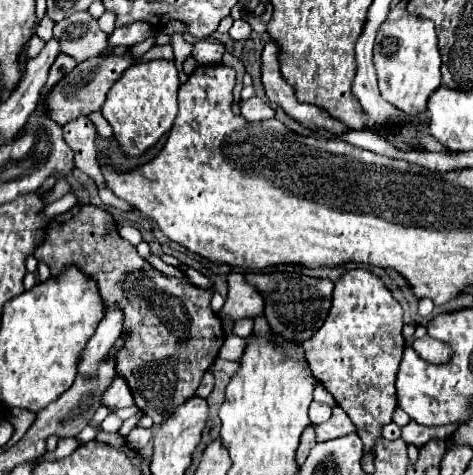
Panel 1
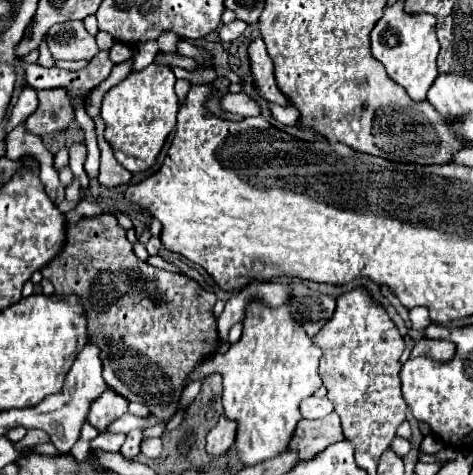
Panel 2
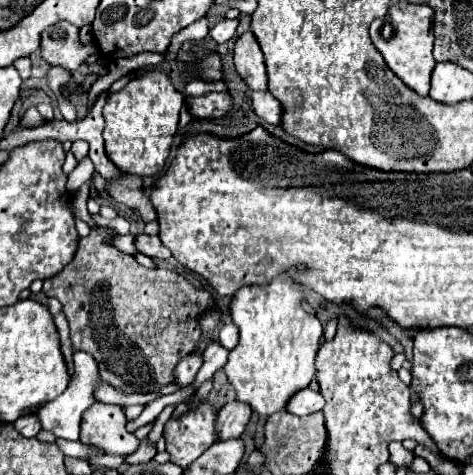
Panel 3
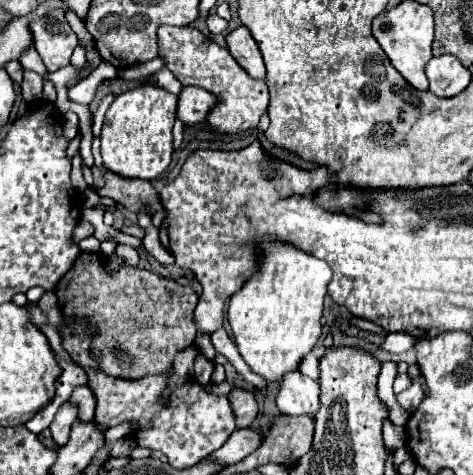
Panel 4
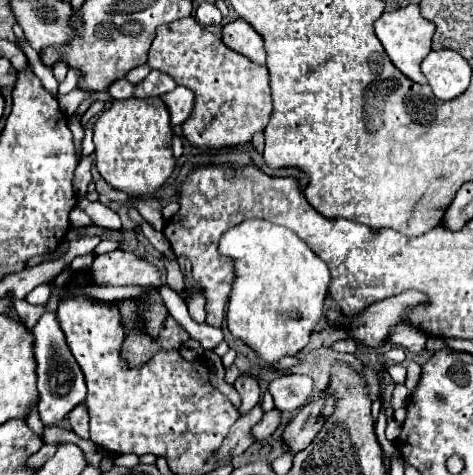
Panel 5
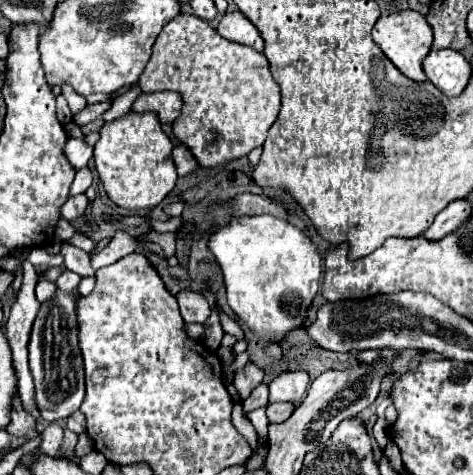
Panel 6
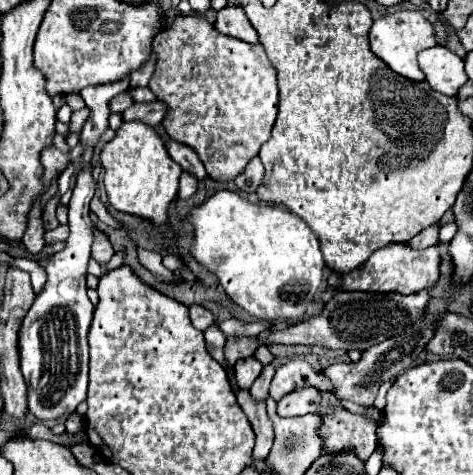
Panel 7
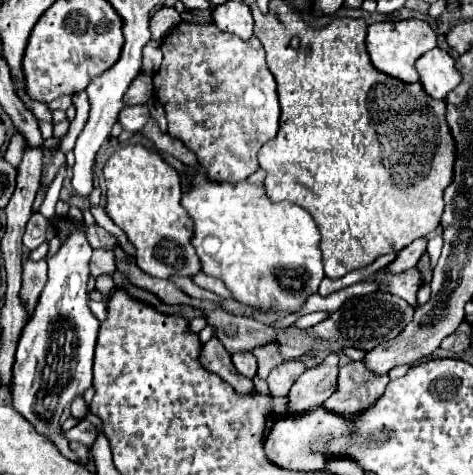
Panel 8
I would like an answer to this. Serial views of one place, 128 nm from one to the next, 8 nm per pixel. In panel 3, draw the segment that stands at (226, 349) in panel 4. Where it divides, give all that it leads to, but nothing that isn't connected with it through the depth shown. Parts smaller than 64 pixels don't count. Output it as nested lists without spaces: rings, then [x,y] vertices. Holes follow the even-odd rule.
[[[230,322],[230,324],[226,324],[224,328],[222,328],[222,332],[220,332],[220,338],[218,338],[218,342],[224,346],[224,348],[234,348],[236,344],[238,344],[238,328],[234,328],[234,324]]]

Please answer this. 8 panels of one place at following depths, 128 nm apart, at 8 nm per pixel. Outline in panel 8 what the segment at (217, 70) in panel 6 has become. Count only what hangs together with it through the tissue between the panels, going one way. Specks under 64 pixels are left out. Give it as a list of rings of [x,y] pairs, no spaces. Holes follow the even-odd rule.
[[[180,22],[178,28],[162,40],[162,52],[164,62],[154,74],[154,96],[166,110],[168,134],[182,140],[198,156],[212,180],[228,184],[244,182],[260,168],[256,154],[262,144],[272,140],[278,132],[280,106],[276,80],[266,64],[264,46],[254,36],[250,40],[240,40],[228,32],[220,32],[214,24]]]

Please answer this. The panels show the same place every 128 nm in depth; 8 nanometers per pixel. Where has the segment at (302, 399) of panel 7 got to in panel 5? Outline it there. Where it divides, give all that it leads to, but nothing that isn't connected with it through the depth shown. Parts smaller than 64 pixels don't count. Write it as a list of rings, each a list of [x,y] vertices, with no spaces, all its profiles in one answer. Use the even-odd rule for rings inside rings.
[[[276,408],[270,410],[270,412],[266,412],[264,418],[252,428],[252,436],[254,436],[254,440],[256,440],[256,442],[266,440],[266,438],[278,428],[278,424],[280,424],[280,412],[278,412]]]

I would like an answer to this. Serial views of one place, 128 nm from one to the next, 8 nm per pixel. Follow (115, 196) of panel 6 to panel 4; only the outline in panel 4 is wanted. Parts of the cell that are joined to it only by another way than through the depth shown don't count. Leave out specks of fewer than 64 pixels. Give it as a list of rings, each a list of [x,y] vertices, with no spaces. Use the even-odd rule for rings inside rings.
[[[140,84],[116,96],[104,116],[100,134],[104,166],[126,178],[158,178],[172,160],[172,126],[176,120],[176,106],[178,96],[156,84]]]

